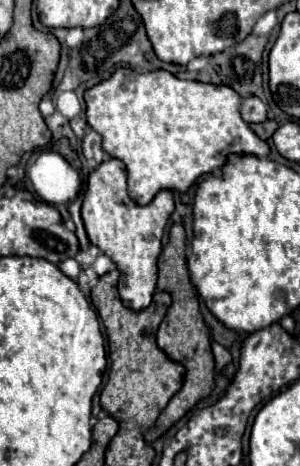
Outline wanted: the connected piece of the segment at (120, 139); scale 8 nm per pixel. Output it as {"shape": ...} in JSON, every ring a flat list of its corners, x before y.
{"shape":[[116,69,112,77,94,85,84,93,86,121,102,135,102,149,120,161,128,171,128,193,138,205,148,205,160,189,186,191,192,183,222,167,228,153,252,153,268,157,270,145,262,141,240,117,240,95,228,85,212,85,202,81,178,79,166,69,136,73,134,69]]}

